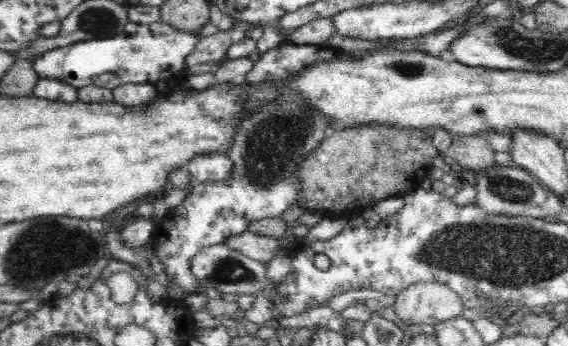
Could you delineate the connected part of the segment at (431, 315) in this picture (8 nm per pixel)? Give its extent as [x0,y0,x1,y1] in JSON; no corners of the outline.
[394,281,464,326]

